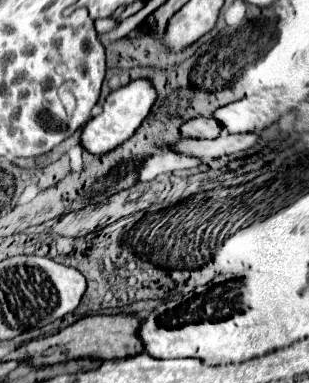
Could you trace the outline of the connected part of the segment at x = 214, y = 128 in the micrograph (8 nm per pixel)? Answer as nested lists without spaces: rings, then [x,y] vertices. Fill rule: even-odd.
[[[196,117],[180,129],[182,137],[192,137],[192,139],[216,139],[222,133],[222,125],[216,119],[206,119],[206,117]]]

